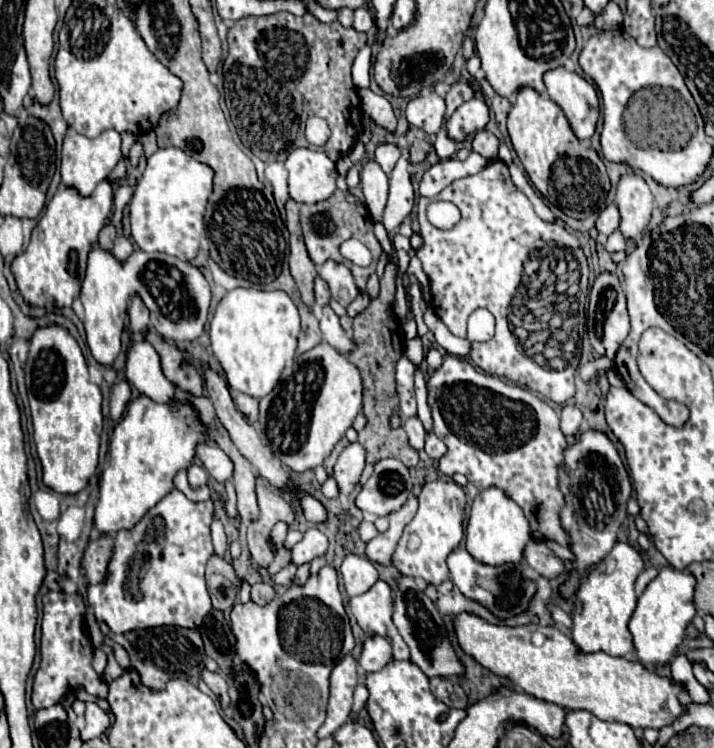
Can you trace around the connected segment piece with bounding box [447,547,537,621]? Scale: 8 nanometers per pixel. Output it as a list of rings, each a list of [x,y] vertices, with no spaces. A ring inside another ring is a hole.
[[[459,547],[447,557],[447,565],[449,565],[449,571],[451,571],[451,581],[459,587],[459,591],[467,599],[483,605],[487,611],[491,611],[501,621],[523,615],[529,609],[531,599],[537,593],[535,581],[531,581],[531,577],[523,579],[521,563],[511,563],[511,565],[503,563],[503,565],[497,565],[497,567],[483,565],[483,563],[475,561],[465,547]]]

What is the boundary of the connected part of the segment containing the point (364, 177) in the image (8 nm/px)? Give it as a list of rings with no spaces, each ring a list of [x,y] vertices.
[[[377,161],[363,163],[361,169],[361,189],[365,195],[365,205],[369,209],[369,215],[373,221],[381,221],[385,203],[387,203],[387,191],[389,191],[389,179],[379,167]]]

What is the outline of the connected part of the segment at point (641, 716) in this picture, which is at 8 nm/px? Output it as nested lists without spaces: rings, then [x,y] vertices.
[[[461,613],[455,617],[455,631],[459,637],[461,649],[467,655],[471,655],[477,663],[481,663],[485,669],[511,679],[525,693],[537,699],[561,705],[567,711],[585,709],[603,721],[619,721],[619,723],[627,723],[631,727],[641,727],[641,729],[667,727],[687,711],[685,705],[681,703],[683,687],[673,679],[661,677],[645,669],[639,661],[627,661],[625,657],[611,657],[607,653],[589,653],[589,655],[579,653],[575,643],[567,635],[559,633],[555,627],[541,627],[541,625],[497,627],[475,615]]]

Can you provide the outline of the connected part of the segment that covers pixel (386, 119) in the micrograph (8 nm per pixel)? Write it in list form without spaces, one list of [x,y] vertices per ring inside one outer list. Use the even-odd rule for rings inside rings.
[[[359,89],[359,99],[363,111],[371,117],[371,121],[387,131],[395,131],[395,115],[389,101],[381,95],[375,95],[371,89]]]

